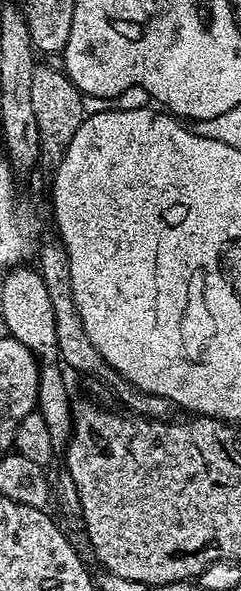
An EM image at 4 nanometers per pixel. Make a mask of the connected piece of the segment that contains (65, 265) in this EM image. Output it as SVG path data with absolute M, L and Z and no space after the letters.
M54 241L54 243L49 243L42 248L40 246L37 251L38 257L37 272L43 279L45 290L53 308L59 357L64 366L83 373L97 375L101 379L102 385L110 387L114 395L123 403L121 405L132 414L142 415L145 419L155 419L164 423L174 422L174 418L169 416L169 408L174 406L172 401L167 397L147 393L143 389L139 389L139 385L131 385L131 381L124 379L118 371L111 369L111 365L107 365L103 361L102 354L95 349L95 345L91 344L91 339L87 336L86 329L83 327L82 318L79 317L78 307L75 305L74 286L71 285L70 259L64 244Z

